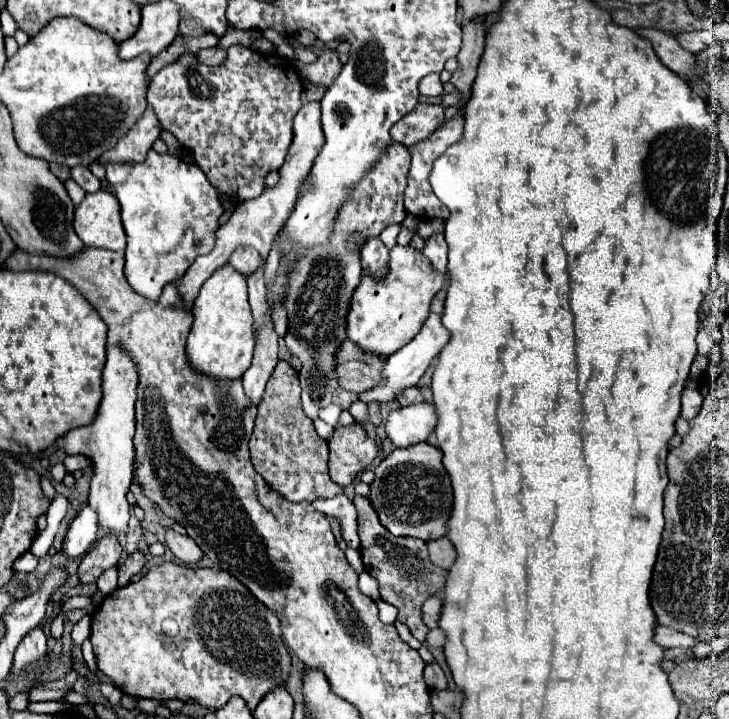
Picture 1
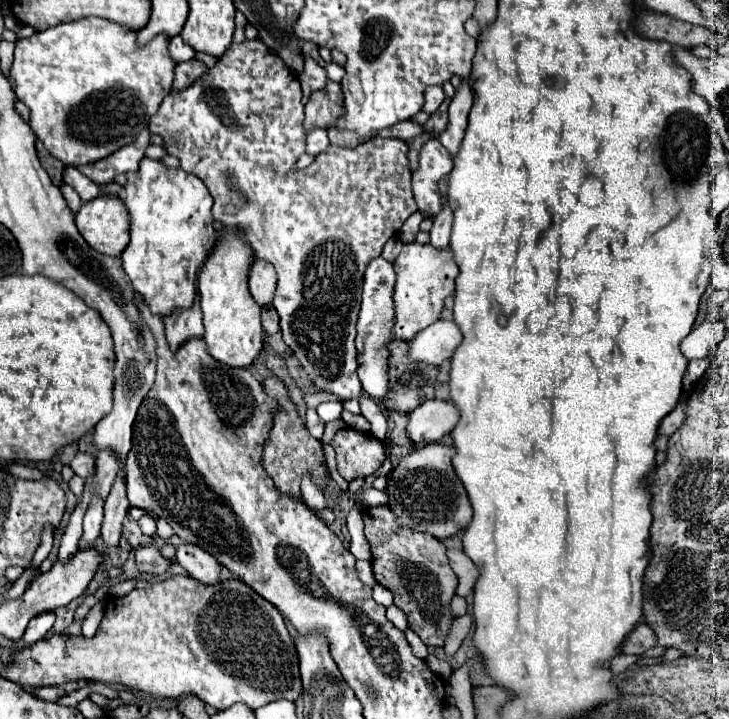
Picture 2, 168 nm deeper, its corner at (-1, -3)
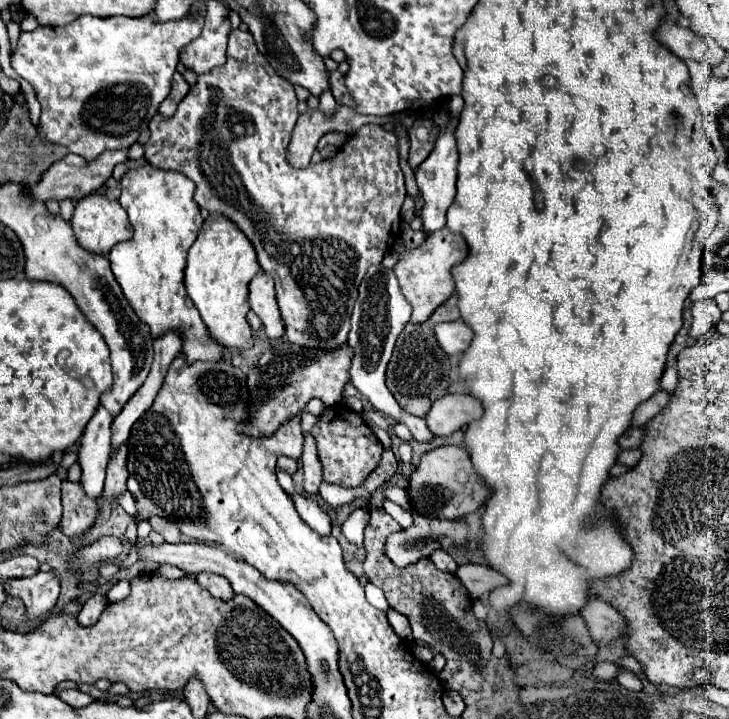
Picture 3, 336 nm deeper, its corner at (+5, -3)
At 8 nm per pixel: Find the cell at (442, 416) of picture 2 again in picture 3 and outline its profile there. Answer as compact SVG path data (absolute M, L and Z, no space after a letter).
M444 395L432 403L426 419L428 429L436 437L448 437L454 431L466 427L470 421L478 419L482 405L472 395Z

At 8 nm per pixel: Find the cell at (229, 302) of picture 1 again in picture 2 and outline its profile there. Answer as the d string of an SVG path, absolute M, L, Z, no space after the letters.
M226 237L210 261L198 271L198 293L200 307L204 313L204 341L208 353L230 367L248 367L258 357L264 347L264 329L260 325L260 307L248 291L250 261L254 261L254 251L250 245L242 245L238 237Z

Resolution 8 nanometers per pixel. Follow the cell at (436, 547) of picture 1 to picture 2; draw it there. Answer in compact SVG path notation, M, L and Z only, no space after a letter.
M450 549L448 551L448 559L450 559L450 567L454 569L460 585L458 585L458 595L462 597L468 597L474 589L474 583L478 581L480 573L478 573L478 567L474 565L474 561L470 557L466 557L466 553L462 551L456 551L456 549Z

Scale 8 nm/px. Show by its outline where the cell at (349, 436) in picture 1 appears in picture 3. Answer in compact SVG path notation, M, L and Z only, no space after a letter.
M330 407L320 415L320 421L316 429L312 429L312 435L316 437L318 445L318 459L324 467L324 481L342 485L342 487L360 487L364 479L376 469L380 463L382 443L376 439L376 435L364 425L358 413L346 409L346 407Z

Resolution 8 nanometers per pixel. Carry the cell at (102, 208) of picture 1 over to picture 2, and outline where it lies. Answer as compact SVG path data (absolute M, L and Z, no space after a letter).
M100 195L80 207L76 227L98 253L120 257L130 241L130 215L116 195Z

